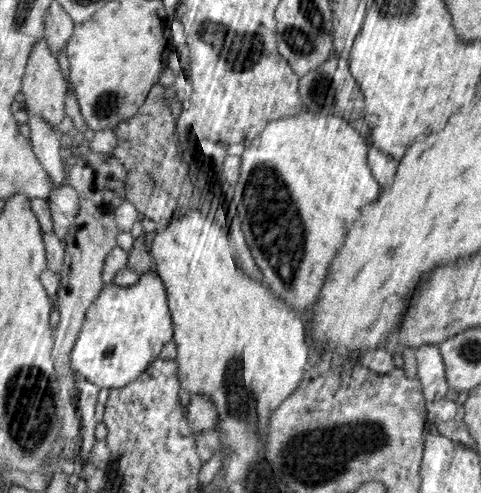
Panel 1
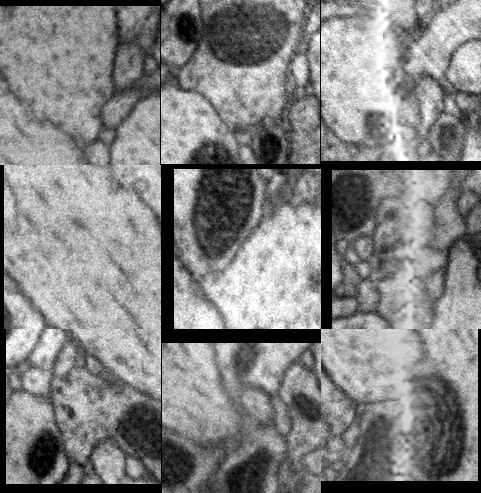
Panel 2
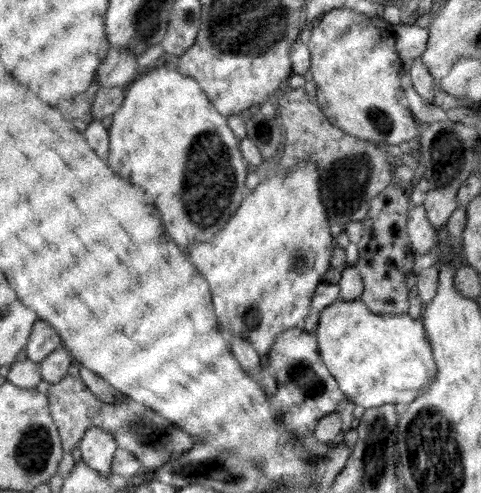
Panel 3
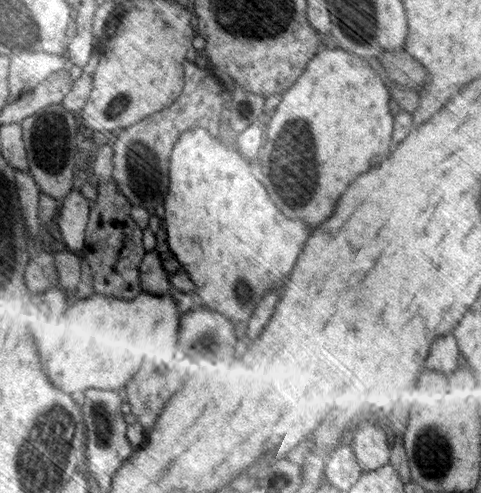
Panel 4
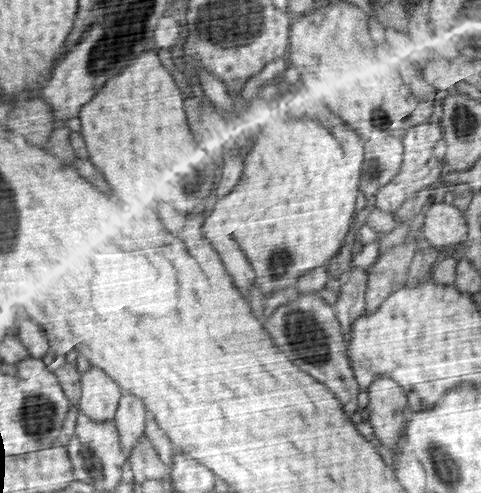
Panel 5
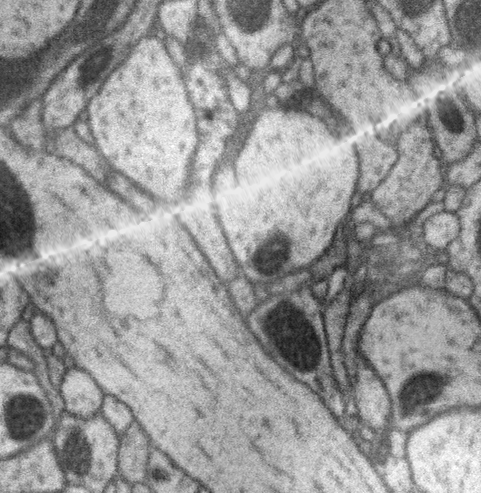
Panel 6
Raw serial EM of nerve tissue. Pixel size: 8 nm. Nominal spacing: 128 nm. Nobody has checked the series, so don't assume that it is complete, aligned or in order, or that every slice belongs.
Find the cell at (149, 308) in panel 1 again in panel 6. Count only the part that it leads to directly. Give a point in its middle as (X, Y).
(431, 349)

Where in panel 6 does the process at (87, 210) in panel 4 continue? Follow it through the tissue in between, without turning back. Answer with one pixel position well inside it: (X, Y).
(440, 230)

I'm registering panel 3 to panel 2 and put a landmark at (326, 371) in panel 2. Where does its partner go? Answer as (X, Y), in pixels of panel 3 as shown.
(330, 374)

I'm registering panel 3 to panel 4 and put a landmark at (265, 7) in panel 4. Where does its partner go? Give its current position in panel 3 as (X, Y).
(233, 19)

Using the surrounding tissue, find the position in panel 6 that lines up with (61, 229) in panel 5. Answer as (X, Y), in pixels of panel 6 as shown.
(71, 222)

